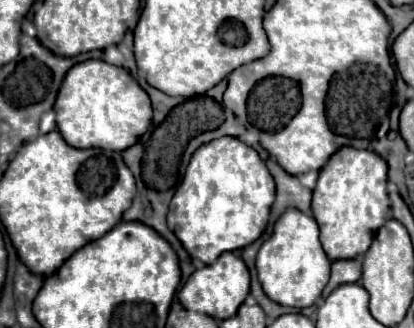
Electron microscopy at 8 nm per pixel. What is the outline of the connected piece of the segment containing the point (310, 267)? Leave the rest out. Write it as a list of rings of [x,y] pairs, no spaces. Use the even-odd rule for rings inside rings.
[[[293,207],[275,221],[273,233],[257,253],[257,275],[263,291],[275,303],[289,307],[303,309],[313,305],[329,281],[329,269],[331,261],[319,243],[317,221]]]

